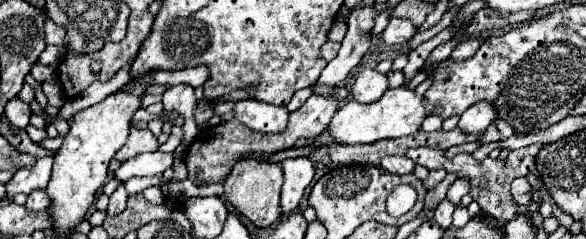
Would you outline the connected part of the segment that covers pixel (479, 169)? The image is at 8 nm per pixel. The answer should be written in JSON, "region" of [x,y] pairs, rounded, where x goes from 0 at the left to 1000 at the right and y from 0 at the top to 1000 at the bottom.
{"region":[[[910,603],[892,615],[892,623],[882,623],[882,632],[872,632],[865,674],[838,665],[838,657],[831,657],[828,674],[811,674],[797,640],[776,649],[773,665],[759,665],[756,632],[742,632],[742,623],[732,623],[732,615],[715,615],[708,632],[698,632],[695,657],[701,657],[708,682],[715,682],[715,690],[722,690],[729,707],[759,707],[763,724],[773,724],[783,749],[800,749],[800,766],[804,766],[804,824],[817,849],[821,883],[828,900],[838,900],[838,908],[852,916],[852,933],[865,933],[865,925],[872,925],[882,900],[882,866],[886,866],[886,849],[879,849],[879,833],[875,833],[875,816],[869,799],[869,774],[872,774],[875,749],[892,741],[899,724],[916,728],[916,715],[913,715],[913,649],[916,649],[916,632],[920,632],[923,611],[923,603]]]}

